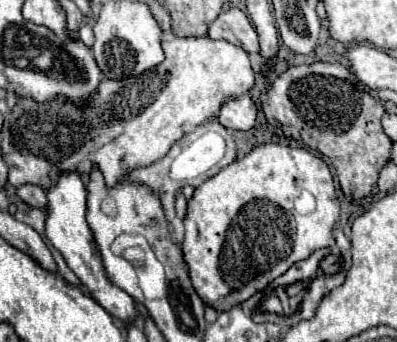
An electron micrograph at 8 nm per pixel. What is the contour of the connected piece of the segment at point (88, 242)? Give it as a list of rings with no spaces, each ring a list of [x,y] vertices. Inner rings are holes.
[[[66,171],[58,175],[56,185],[46,189],[46,237],[50,243],[62,253],[68,267],[78,275],[82,285],[90,291],[90,295],[114,317],[118,317],[124,325],[138,315],[134,307],[134,299],[120,287],[116,287],[104,271],[102,255],[98,253],[98,245],[94,245],[94,237],[90,237],[90,227],[86,225],[86,187],[78,173]]]

